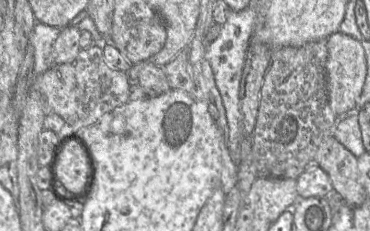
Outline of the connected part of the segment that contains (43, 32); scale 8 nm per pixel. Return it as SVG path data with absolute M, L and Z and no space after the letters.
M37 22L33 28L30 45L34 56L35 77L43 74L51 66L51 50L62 28Z

